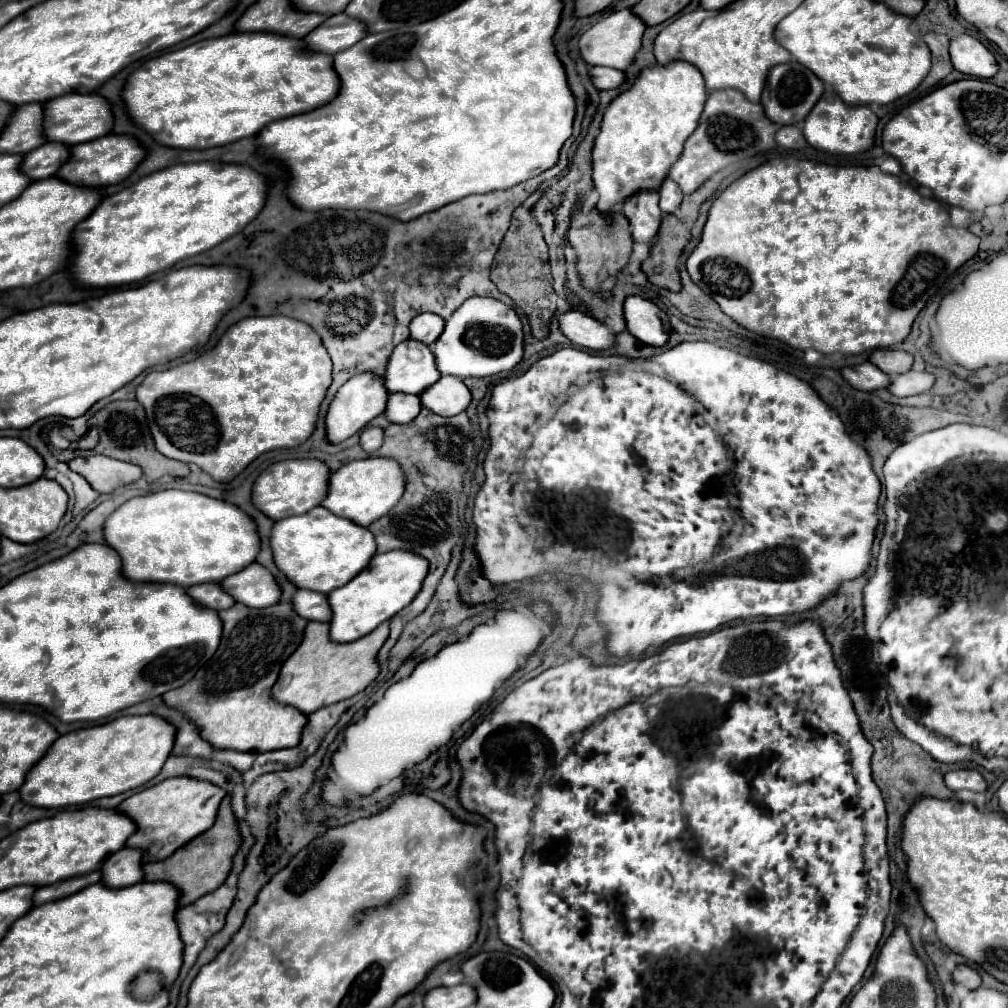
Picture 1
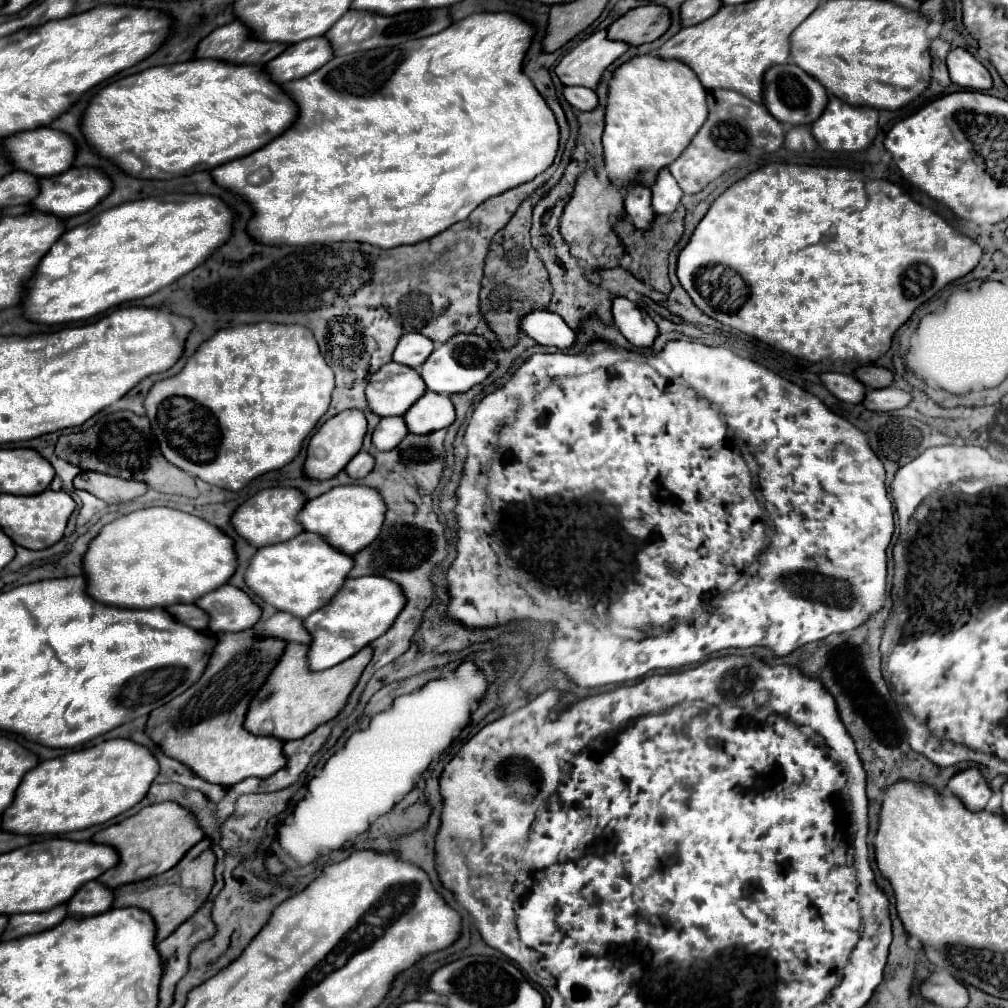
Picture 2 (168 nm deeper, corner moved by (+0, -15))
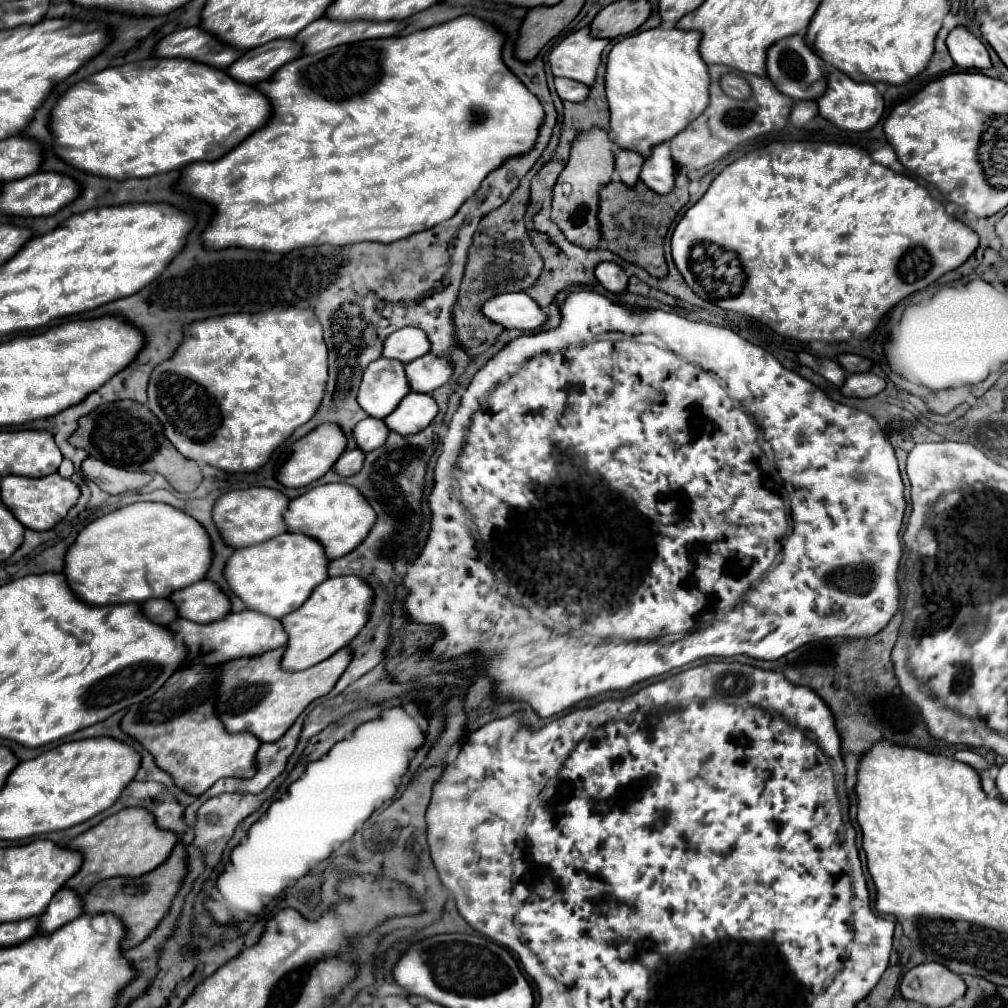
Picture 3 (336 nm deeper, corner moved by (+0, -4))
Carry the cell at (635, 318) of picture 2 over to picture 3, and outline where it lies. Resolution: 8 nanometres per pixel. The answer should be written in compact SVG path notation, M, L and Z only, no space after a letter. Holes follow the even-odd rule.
M600 263L596 267L596 279L614 295L620 295L628 289L628 275L616 263Z

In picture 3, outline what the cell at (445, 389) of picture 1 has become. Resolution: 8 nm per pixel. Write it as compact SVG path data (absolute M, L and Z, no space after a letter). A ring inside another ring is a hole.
M410 391L384 421L396 433L418 433L436 417L438 405L432 395Z

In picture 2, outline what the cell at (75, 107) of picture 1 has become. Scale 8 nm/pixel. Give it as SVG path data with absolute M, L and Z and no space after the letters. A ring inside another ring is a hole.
M36 128L32 132L20 132L4 140L4 148L8 148L8 160L12 160L12 170L34 174L36 178L56 176L66 172L74 160L74 142L70 136L50 128Z

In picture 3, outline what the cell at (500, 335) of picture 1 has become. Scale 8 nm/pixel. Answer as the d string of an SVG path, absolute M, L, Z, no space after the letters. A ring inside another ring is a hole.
M426 353L420 359L414 359L406 365L406 377L410 381L412 391L432 393L436 387L448 383L452 379L454 365L448 355Z

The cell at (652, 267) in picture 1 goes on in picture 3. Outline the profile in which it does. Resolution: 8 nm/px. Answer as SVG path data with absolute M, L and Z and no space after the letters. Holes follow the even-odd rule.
M678 169L676 173L676 187L670 195L658 195L652 193L642 181L634 189L626 187L618 177L614 177L608 187L600 191L600 225L602 225L602 239L604 247L608 247L612 253L622 257L628 263L636 263L642 269L646 269L652 277L666 277L666 261L664 261L664 237L678 215L678 211L688 201L688 177L684 175L684 169Z

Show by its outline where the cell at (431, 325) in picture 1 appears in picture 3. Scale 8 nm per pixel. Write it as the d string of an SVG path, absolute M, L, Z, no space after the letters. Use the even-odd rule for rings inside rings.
M402 327L384 341L382 357L408 363L416 357L422 357L428 351L430 351L430 341L428 341L428 337L424 335L422 329Z

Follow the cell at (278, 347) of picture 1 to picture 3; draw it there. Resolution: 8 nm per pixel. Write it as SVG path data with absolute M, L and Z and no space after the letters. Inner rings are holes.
M290 307L290 309L270 309L270 311L262 311L262 313L232 313L232 315L224 315L224 317L210 317L204 321L196 321L194 325L190 325L186 329L186 337L184 337L182 345L178 347L178 351L174 353L174 357L160 363L152 371L146 405L164 425L166 439L182 455L186 455L186 459L206 463L206 465L212 465L212 467L228 471L228 473L252 473L270 461L270 455L282 443L284 437L288 437L296 427L300 427L312 419L312 415L316 413L316 409L320 407L320 401L324 397L326 381L328 381L328 349L322 339L322 325L310 309Z

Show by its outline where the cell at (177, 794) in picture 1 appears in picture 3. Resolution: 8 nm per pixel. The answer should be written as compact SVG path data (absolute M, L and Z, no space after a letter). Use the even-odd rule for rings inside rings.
M122 809L68 843L70 849L78 849L84 855L84 865L72 879L68 879L66 885L84 895L92 885L108 877L140 877L164 863L176 843L178 835L170 829L160 829L156 825L156 817L148 809Z

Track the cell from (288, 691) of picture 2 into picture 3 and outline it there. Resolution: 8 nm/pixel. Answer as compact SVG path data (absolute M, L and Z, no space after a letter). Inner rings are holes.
M278 647L262 655L234 659L228 665L224 665L216 709L220 721L224 721L230 733L250 731L256 737L260 737L262 743L280 739L314 699L324 697L334 689L336 681L352 661L352 649L344 647L336 651L332 657L320 661L318 665L306 671L284 671L280 665L284 651L286 647Z

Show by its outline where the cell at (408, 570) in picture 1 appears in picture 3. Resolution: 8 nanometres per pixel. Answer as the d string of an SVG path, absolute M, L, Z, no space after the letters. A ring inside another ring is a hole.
M356 575L330 577L320 583L300 609L282 617L282 625L288 631L288 647L282 657L282 667L288 671L302 671L346 647L370 621L374 599L376 593L372 585Z

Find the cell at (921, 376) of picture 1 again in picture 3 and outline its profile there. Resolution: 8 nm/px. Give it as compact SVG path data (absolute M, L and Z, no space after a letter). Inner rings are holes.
M856 373L856 375L846 377L846 383L840 391L846 397L868 399L868 397L874 397L874 395L882 393L884 387L886 387L886 383L884 383L882 377L878 377L874 373Z

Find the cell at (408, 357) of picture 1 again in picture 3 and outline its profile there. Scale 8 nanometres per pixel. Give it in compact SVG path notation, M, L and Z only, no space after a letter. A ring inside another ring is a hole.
M376 359L364 369L358 405L372 417L388 417L410 393L404 365L396 359Z

